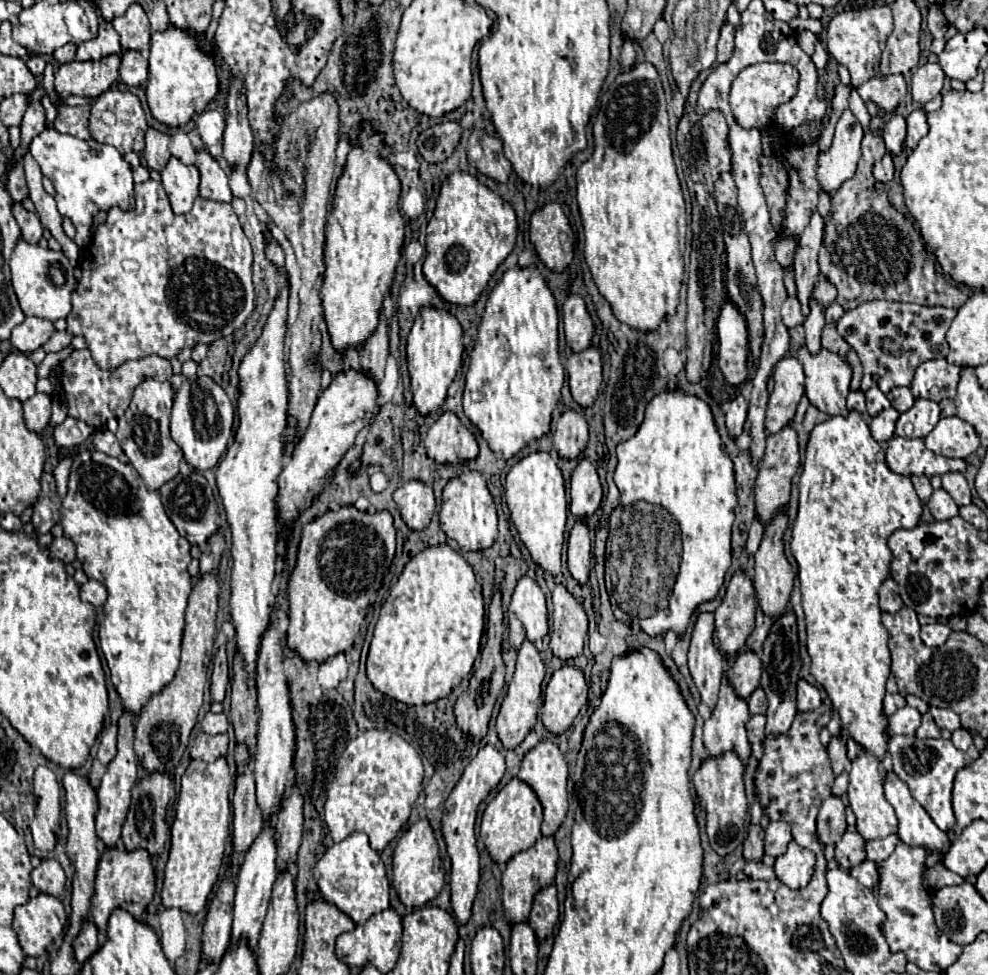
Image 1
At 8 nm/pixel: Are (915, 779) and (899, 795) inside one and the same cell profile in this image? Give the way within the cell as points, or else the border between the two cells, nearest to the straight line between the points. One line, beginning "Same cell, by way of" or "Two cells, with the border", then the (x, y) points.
Two cells, with the border (893, 770), (906, 783), (912, 797), (924, 807), (932, 821), (942, 831), (947, 832)

